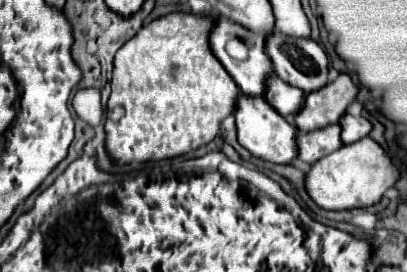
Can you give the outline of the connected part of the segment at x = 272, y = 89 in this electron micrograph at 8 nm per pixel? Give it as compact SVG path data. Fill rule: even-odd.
M271 75L267 79L267 87L265 87L265 95L263 97L285 119L291 119L301 109L303 101L305 101L305 93L301 89L277 79L275 75Z

